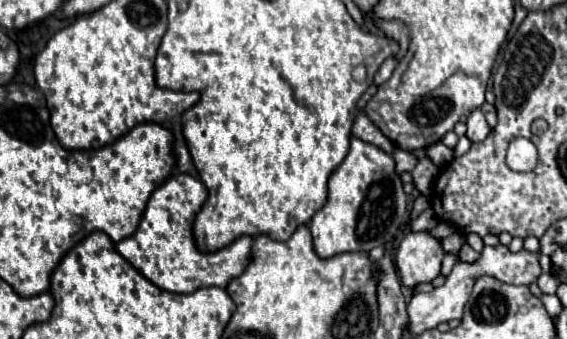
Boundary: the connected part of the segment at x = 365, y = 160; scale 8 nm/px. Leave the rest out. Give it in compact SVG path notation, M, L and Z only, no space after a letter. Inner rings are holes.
M351 136L349 154L329 176L327 202L309 222L315 252L321 258L331 258L341 252L357 252L361 246L365 246L365 250L373 250L389 244L405 222L407 204L409 196L395 170L393 154Z

